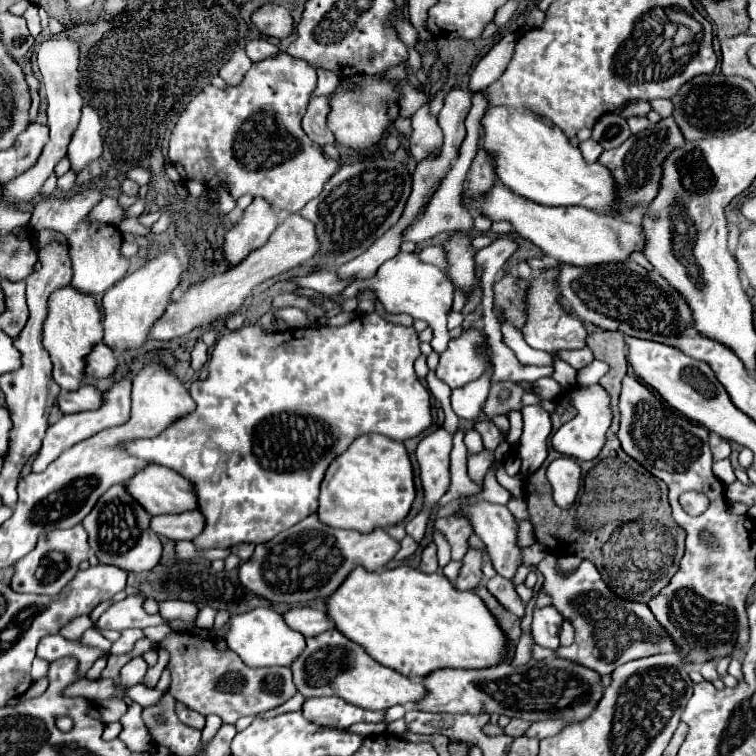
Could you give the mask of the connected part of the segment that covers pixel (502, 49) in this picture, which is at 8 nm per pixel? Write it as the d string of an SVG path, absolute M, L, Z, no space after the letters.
M507 33L475 67L473 75L471 75L471 83L469 89L475 91L483 91L489 85L493 85L493 81L497 81L501 77L501 73L505 73L509 61L513 59L513 49L517 43L517 33Z

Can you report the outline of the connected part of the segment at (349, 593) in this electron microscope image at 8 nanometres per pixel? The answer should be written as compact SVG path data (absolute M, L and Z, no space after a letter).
M357 565L349 577L339 585L339 589L325 599L327 617L335 623L349 641L357 641L375 661L385 667L399 671L405 677L419 679L427 673L441 667L455 669L483 669L497 665L505 659L505 635L499 629L495 617L487 611L485 603L477 593L457 591L453 583L441 573L421 573L407 565L383 571L367 571L363 565Z

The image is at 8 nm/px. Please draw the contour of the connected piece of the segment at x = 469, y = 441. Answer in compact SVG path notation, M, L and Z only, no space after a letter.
M471 429L471 431L465 433L465 445L467 445L467 451L469 451L469 453L479 453L479 451L483 451L481 435L479 435L475 429Z

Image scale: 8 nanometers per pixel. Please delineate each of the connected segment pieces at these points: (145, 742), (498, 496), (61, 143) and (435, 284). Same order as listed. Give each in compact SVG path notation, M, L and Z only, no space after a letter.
M135 703L129 705L125 717L121 717L121 733L119 739L131 749L131 751L151 751L153 741L149 737L147 727L141 721L141 709L135 709Z
M495 462L491 464L487 473L485 474L483 485L485 485L485 489L483 489L483 493L479 493L479 497L483 497L485 501L493 501L493 503L499 503L499 505L507 505L507 501L509 501L509 491L507 489L503 489L497 481L495 481Z
M51 37L41 43L37 51L37 65L43 75L45 91L47 91L47 125L51 131L49 143L45 145L39 161L33 165L33 169L25 171L21 177L15 177L13 181L3 185L3 199L17 199L19 203L31 201L39 189L43 187L45 179L51 175L53 167L61 161L61 157L67 153L67 145L71 141L71 135L77 129L79 117L81 117L81 79L79 79L79 41L71 37Z
M399 253L397 257L393 257L391 261L383 263L377 271L375 277L367 279L367 281L355 281L351 283L339 297L327 297L323 293L317 293L313 289L295 289L295 295L301 297L325 297L329 301L343 301L343 299L351 299L355 297L355 293L359 289L373 289L377 293L377 299L381 301L381 305L385 307L387 313L391 315L399 315L405 313L413 319L423 319L429 327L433 327L433 338L431 346L438 354L443 353L450 341L449 331L447 328L447 318L451 311L451 303L453 303L453 283L449 281L449 277L437 269L435 265L423 263L415 253Z

